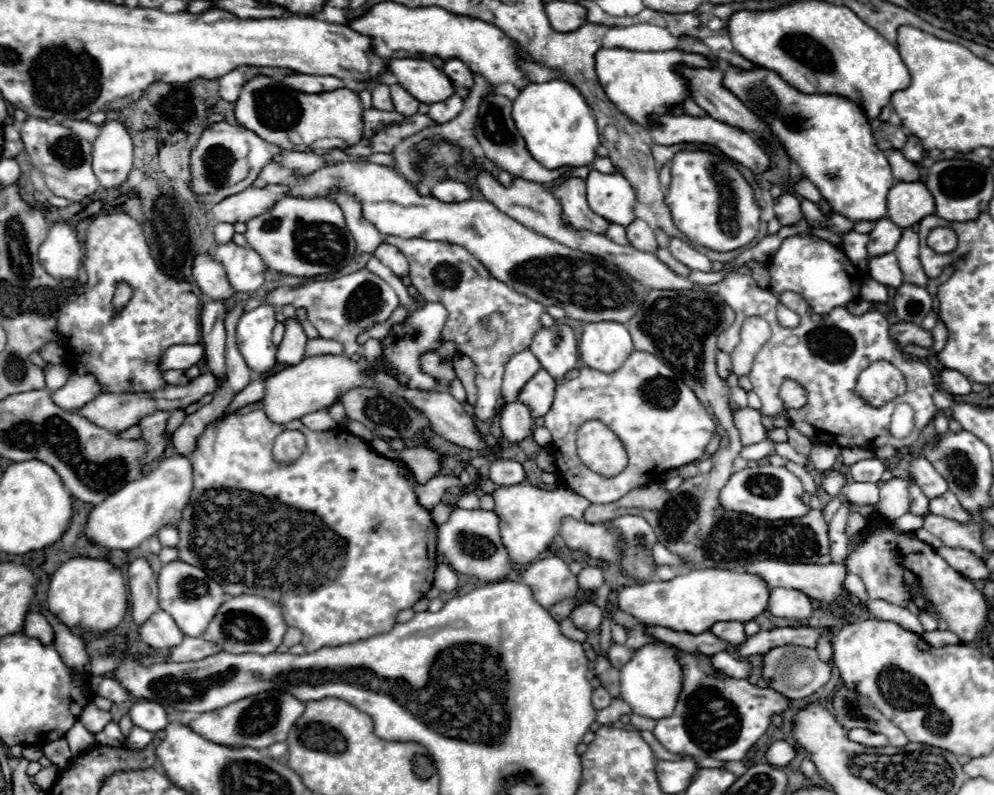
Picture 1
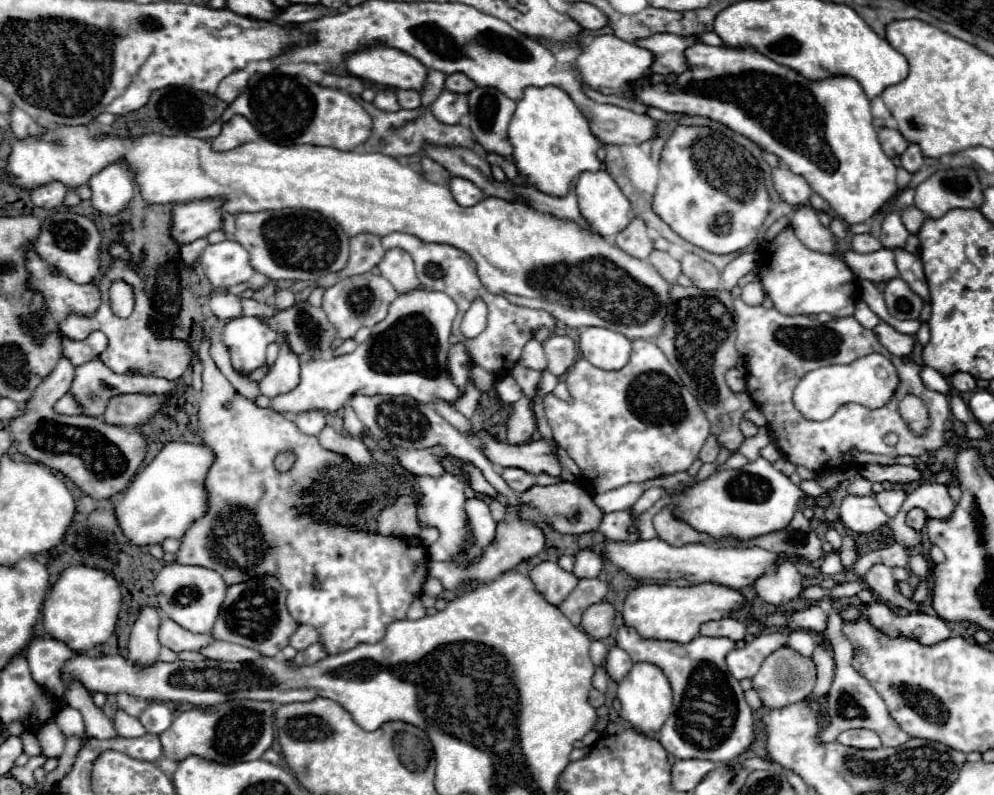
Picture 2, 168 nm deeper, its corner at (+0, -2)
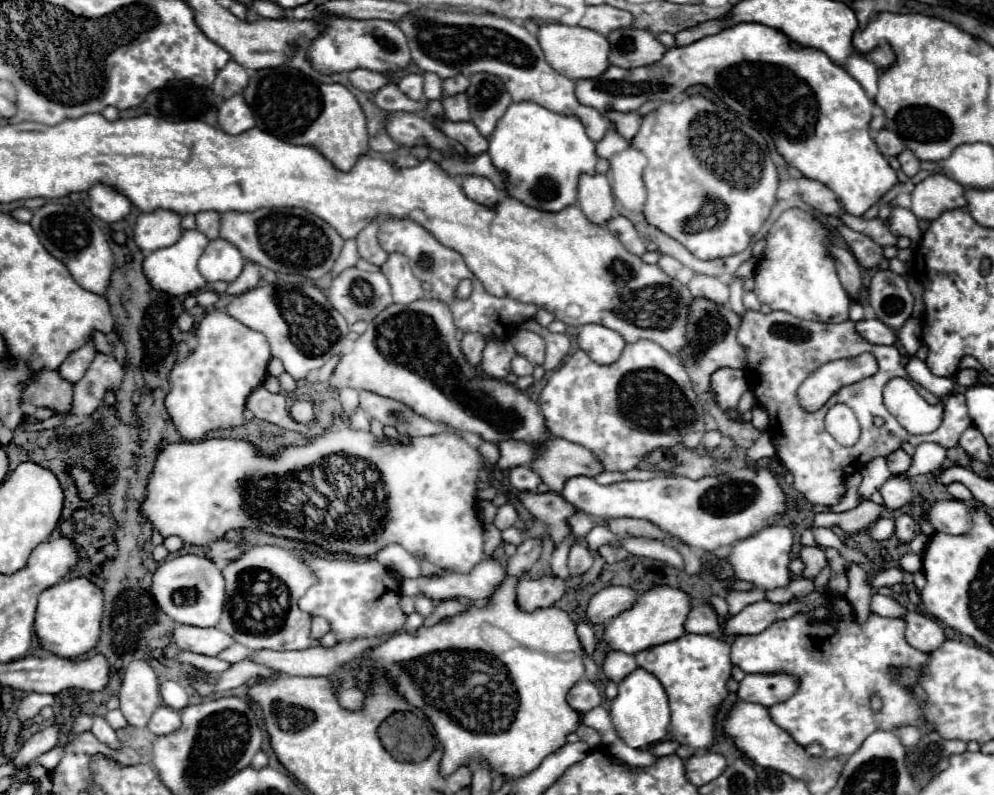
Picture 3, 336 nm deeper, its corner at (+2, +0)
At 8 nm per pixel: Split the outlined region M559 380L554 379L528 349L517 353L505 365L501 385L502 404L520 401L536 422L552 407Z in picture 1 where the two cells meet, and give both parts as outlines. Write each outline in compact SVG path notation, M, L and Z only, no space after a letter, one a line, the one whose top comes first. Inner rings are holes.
M528 349L517 353L505 365L503 383L501 385L502 404L519 401L520 393L526 383L536 375L541 365Z
M541 368L522 389L519 401L530 411L531 417L536 422L542 421L552 407L559 382L546 369Z

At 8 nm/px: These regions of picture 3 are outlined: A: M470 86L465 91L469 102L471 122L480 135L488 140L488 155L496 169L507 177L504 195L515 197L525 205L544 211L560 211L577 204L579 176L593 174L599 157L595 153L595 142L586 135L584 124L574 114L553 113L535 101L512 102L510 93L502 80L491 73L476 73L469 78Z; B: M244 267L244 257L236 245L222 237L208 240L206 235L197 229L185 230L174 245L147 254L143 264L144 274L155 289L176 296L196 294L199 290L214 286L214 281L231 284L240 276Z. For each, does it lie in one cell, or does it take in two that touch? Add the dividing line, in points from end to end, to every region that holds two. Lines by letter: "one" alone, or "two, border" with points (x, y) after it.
A: two, border (513, 102), (499, 118), (488, 139)
B: two, border (209, 240), (196, 264), (197, 270), (208, 285)

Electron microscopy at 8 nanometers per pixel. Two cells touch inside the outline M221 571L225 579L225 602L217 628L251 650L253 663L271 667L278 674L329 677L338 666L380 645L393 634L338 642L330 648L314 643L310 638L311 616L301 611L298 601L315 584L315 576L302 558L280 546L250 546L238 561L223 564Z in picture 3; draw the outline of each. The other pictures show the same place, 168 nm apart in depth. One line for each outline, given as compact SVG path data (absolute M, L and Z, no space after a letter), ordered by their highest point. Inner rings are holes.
M274 545L250 546L238 561L231 561L221 566L225 579L225 602L217 628L230 635L235 643L244 645L254 652L260 649L276 651L302 650L313 646L310 638L311 616L301 611L298 601L316 580L303 559L290 550Z
M387 633L376 638L361 638L348 643L338 642L334 647L322 647L317 643L313 646L308 647L308 649L302 650L286 650L286 651L276 651L272 649L260 649L251 652L250 660L253 663L259 663L260 665L266 665L266 667L271 667L278 672L278 674L283 674L286 676L298 676L298 677L329 677L334 673L338 666L344 665L344 663L349 663L355 657L361 655L363 651L367 649L373 649L375 646L380 645L387 638L391 637L393 633Z

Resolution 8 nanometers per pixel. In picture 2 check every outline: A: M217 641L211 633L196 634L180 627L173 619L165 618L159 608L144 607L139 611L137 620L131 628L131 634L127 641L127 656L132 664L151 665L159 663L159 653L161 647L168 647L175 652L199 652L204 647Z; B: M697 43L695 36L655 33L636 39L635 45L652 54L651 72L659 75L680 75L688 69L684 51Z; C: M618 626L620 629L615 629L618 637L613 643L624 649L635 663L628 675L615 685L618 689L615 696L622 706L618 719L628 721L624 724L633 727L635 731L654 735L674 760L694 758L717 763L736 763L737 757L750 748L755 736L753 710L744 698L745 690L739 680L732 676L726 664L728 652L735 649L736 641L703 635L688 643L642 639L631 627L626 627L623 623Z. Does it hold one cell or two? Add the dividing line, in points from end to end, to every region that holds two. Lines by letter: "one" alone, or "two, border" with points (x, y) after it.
A: two, border (164, 617), (157, 630), (157, 638), (163, 645)
B: one
C: two, border (635, 664), (654, 664), (666, 677), (671, 688), (672, 710), (654, 735)

